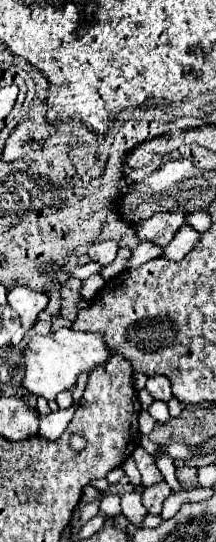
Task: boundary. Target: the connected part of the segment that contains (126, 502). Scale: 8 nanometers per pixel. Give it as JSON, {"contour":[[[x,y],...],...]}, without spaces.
{"contour":[[[132,491],[132,493],[124,493],[122,497],[122,513],[132,521],[132,523],[142,523],[144,517],[148,515],[146,507],[140,503],[140,491]]]}

